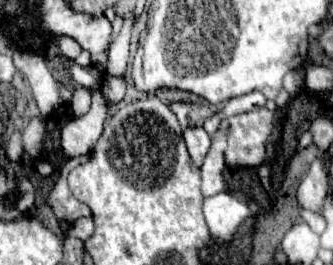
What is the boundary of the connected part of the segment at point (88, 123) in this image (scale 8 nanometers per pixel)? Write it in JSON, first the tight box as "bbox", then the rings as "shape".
{"bbox":[60,90,106,158],"shape":[[[100,90],[92,92],[92,108],[82,118],[68,122],[62,128],[60,146],[66,158],[90,154],[102,134],[102,124],[106,118],[106,100]]]}

